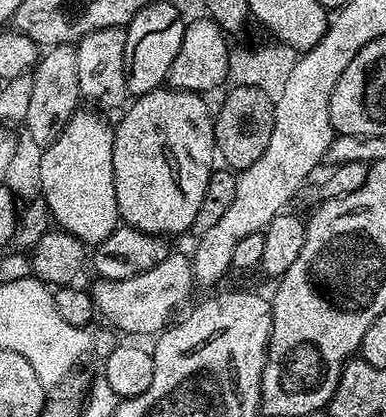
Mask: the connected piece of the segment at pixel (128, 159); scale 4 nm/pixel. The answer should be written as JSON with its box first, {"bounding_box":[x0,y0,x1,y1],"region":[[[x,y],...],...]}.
{"bounding_box":[113,86,215,238],"region":[[[162,86],[136,97],[132,101],[134,104],[130,103],[124,109],[125,117],[113,128],[113,169],[117,214],[128,227],[166,238],[192,229],[195,214],[199,214],[199,202],[203,202],[207,190],[209,175],[215,170],[215,116],[211,108],[209,112],[205,100],[200,92],[182,92],[180,88]]]}

